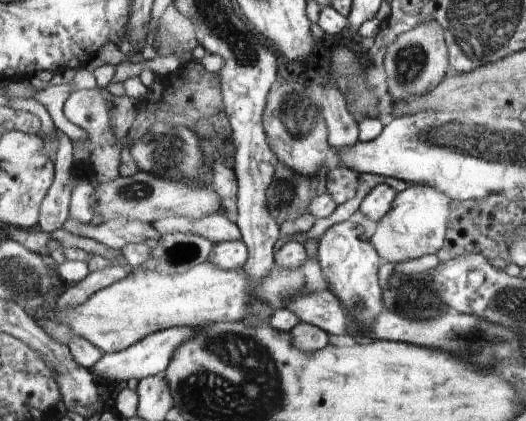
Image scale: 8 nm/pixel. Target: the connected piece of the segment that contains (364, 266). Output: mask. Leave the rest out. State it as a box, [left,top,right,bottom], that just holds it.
[318,221,385,344]

